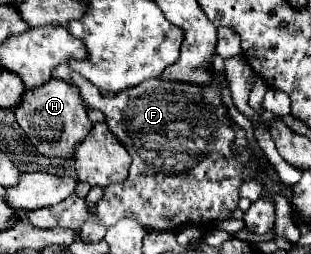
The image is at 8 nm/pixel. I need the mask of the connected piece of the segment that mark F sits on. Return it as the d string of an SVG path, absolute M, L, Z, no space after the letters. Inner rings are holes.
M58 66L54 78L76 86L90 108L104 112L104 122L128 150L132 164L126 180L106 186L104 198L94 210L86 206L86 198L72 194L56 206L16 210L20 222L28 222L36 228L70 228L78 232L90 216L96 216L106 228L122 218L130 218L146 232L162 234L176 232L180 224L194 224L208 230L232 218L232 212L238 208L240 184L250 166L252 152L244 146L236 146L234 124L228 106L222 102L222 88L214 70L210 76L210 84L152 78L112 98L104 98L78 72L68 66Z

